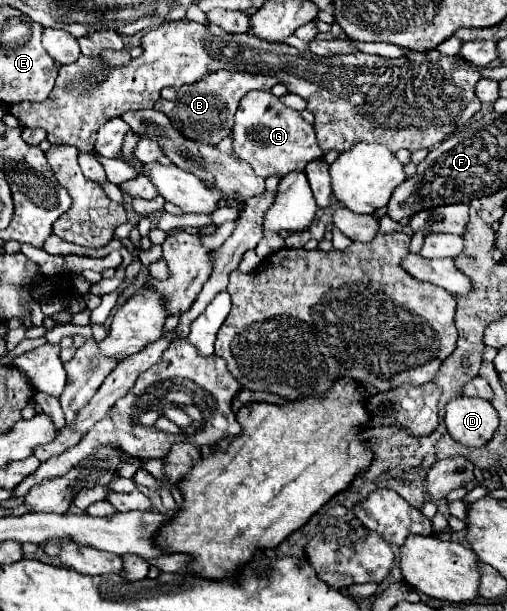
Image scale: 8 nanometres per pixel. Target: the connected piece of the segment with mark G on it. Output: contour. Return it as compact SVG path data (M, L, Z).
M250 91L240 101L234 115L232 127L234 151L252 165L254 173L260 177L284 177L290 171L304 171L312 159L320 159L324 151L318 145L314 125L310 125L298 111L292 111L280 103L270 91Z

